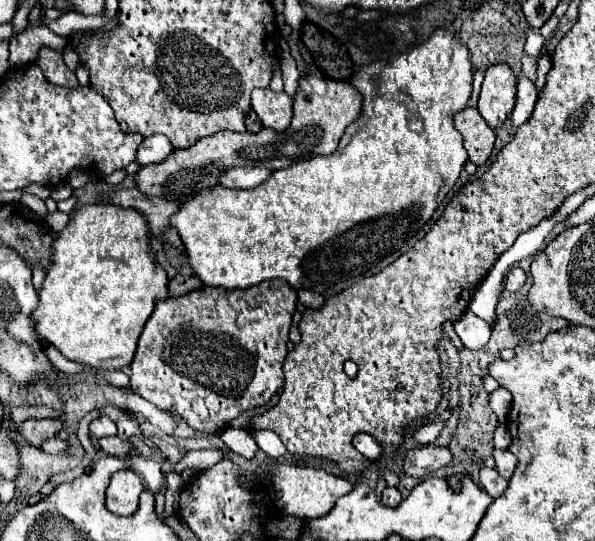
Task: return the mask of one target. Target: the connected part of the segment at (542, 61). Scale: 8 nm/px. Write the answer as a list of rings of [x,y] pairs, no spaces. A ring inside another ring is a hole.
[[[546,55],[539,58],[537,61],[535,86],[538,94],[540,94],[541,91],[543,90],[546,82],[546,75],[551,69],[552,63],[550,60],[551,60],[551,57]]]

